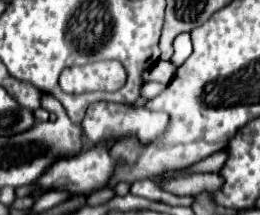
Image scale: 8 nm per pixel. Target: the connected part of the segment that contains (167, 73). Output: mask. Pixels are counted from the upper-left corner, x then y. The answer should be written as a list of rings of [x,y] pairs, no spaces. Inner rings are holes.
[[[158,61],[158,65],[154,65],[152,69],[148,69],[148,73],[144,73],[144,81],[160,81],[160,83],[170,83],[170,79],[174,77],[176,67],[170,61]]]

